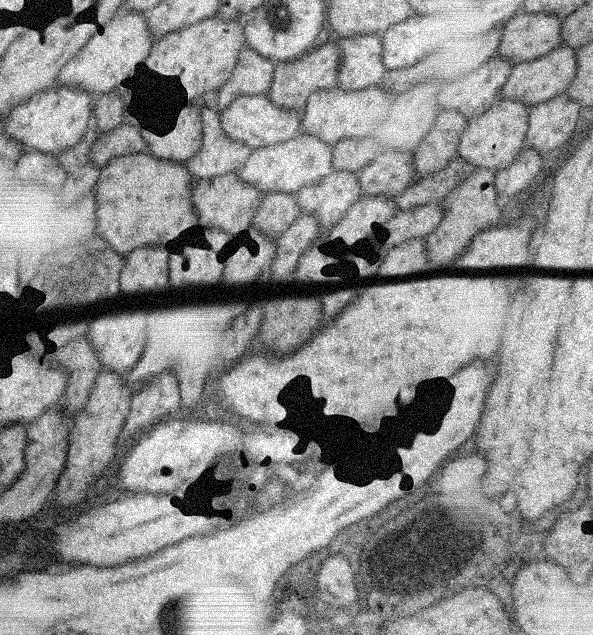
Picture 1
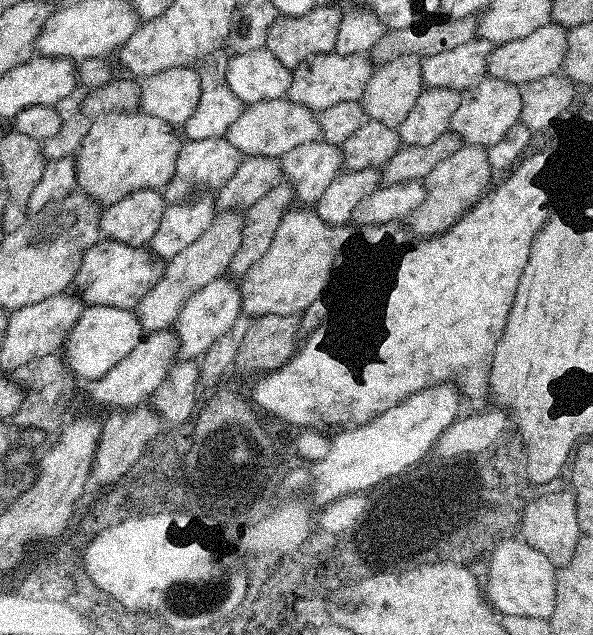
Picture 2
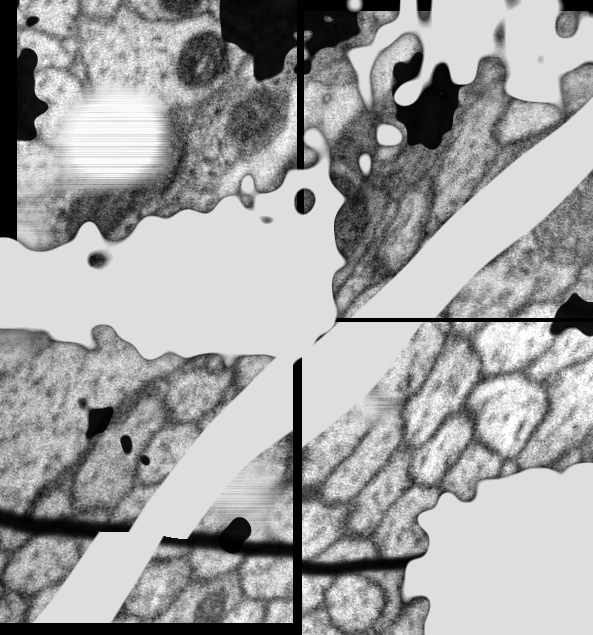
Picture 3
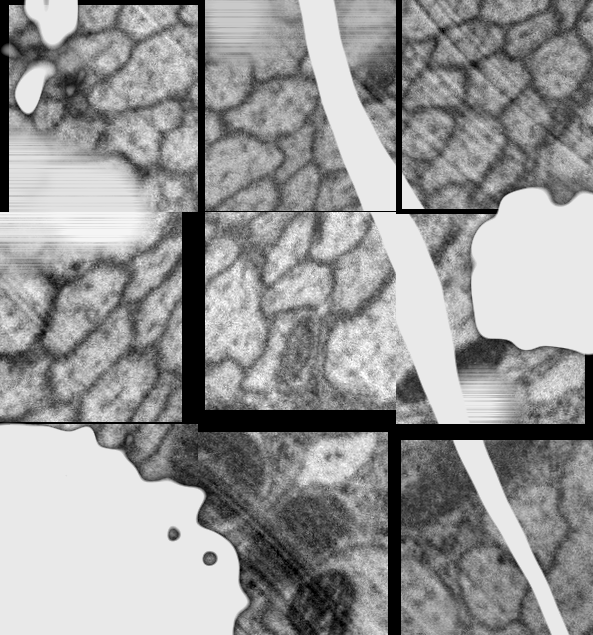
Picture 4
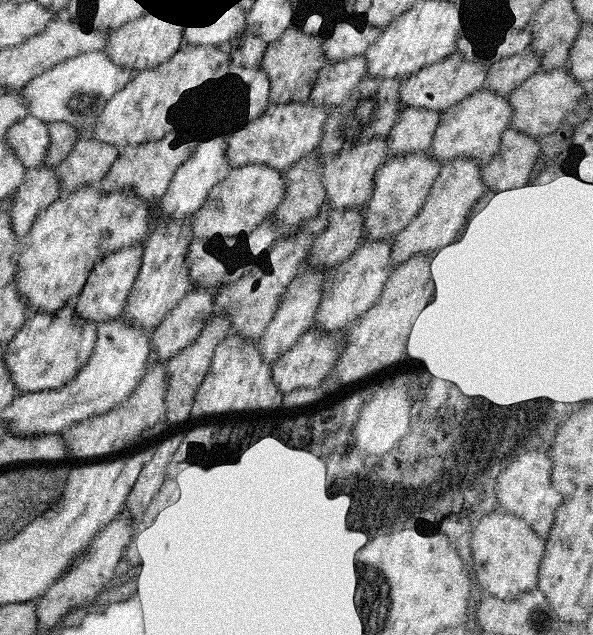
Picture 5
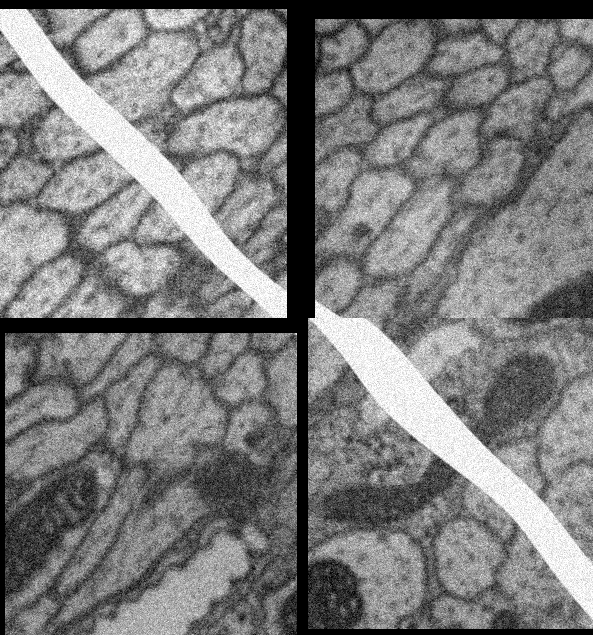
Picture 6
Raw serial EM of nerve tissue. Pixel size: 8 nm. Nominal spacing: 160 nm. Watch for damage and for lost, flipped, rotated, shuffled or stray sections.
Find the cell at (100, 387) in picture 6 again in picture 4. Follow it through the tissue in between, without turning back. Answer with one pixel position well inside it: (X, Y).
(151, 269)

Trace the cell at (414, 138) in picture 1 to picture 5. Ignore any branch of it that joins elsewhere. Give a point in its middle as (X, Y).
(349, 179)

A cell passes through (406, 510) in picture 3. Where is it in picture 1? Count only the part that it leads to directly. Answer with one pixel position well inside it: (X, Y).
(226, 202)

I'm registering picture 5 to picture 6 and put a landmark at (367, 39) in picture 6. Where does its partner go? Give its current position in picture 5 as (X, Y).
(362, 39)

